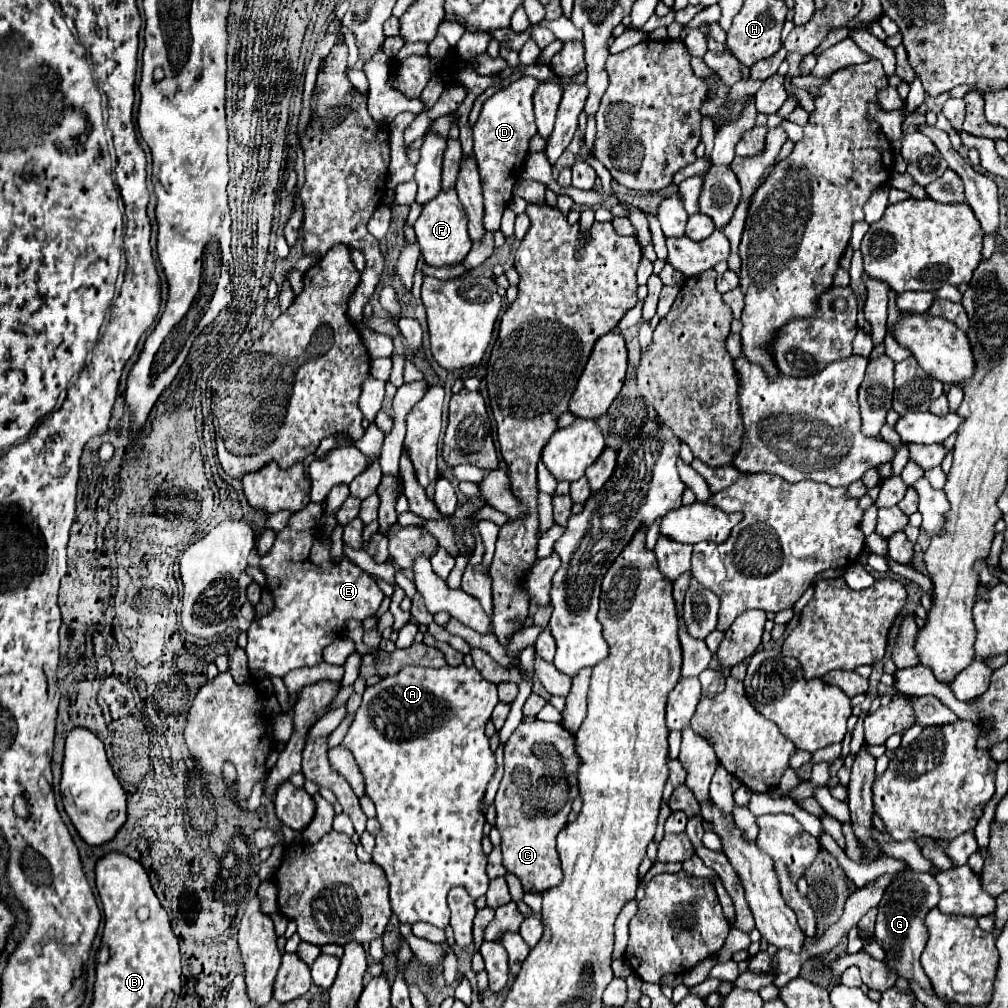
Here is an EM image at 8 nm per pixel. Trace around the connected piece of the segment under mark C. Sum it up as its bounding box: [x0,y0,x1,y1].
[494,722,578,892]

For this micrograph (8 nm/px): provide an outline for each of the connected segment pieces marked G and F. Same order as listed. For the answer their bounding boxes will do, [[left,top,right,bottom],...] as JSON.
[[876,870,940,994],[414,188,472,266]]

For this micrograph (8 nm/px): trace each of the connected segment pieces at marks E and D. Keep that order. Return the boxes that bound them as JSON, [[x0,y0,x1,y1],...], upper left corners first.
[[246,528,384,678],[474,76,538,230]]

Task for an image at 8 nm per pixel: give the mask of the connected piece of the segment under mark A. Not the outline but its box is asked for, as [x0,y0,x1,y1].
[344,664,498,928]

